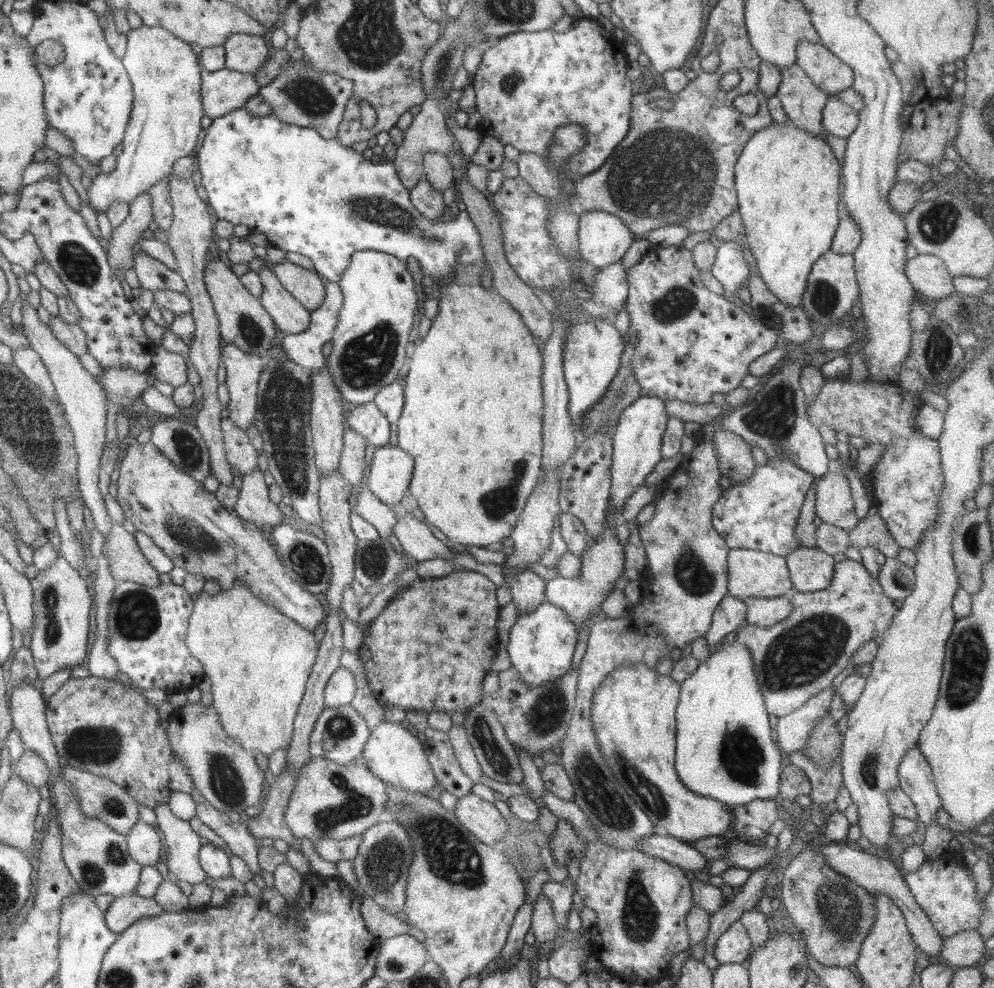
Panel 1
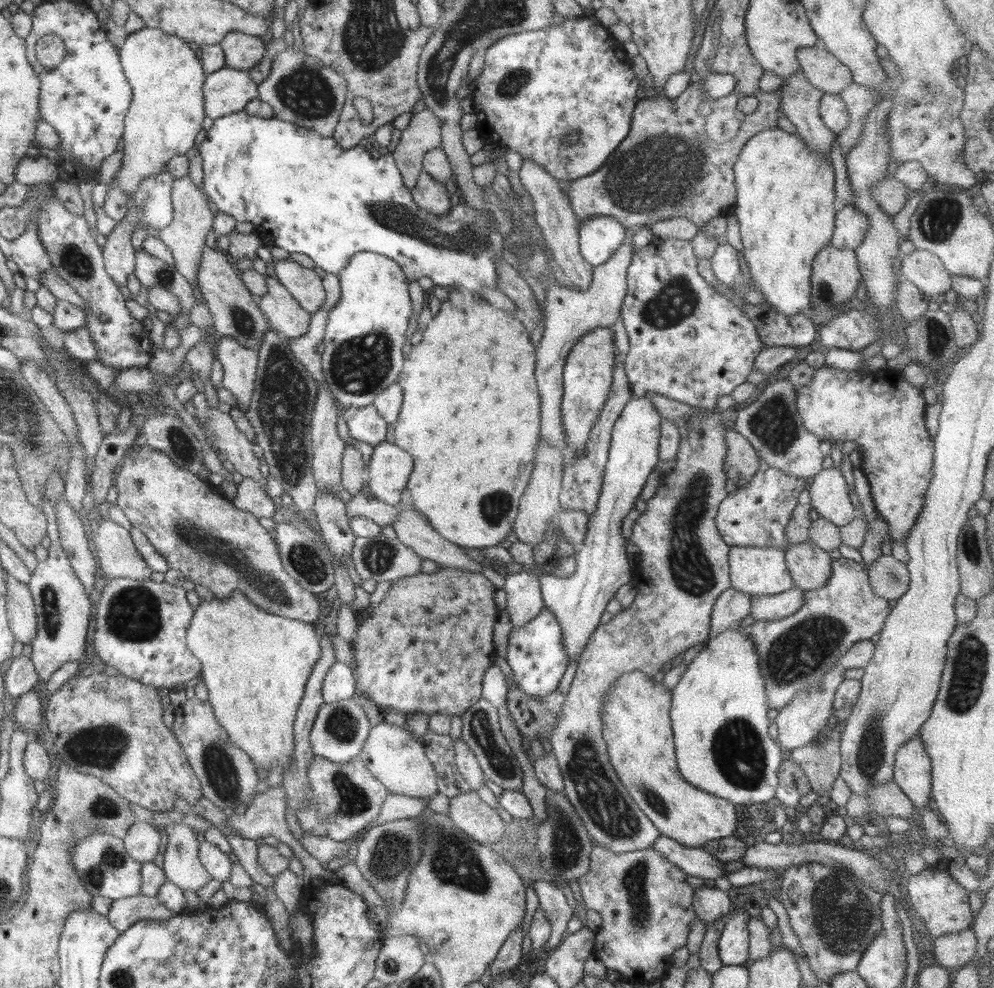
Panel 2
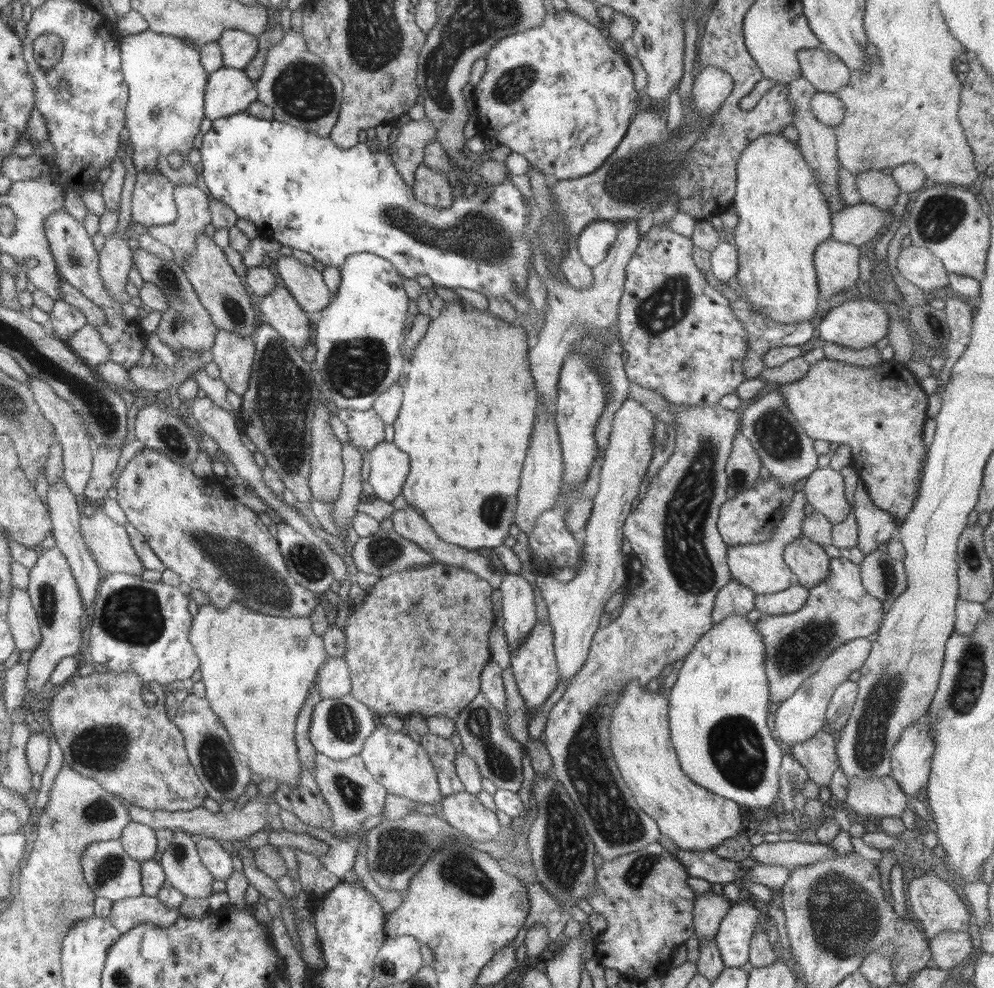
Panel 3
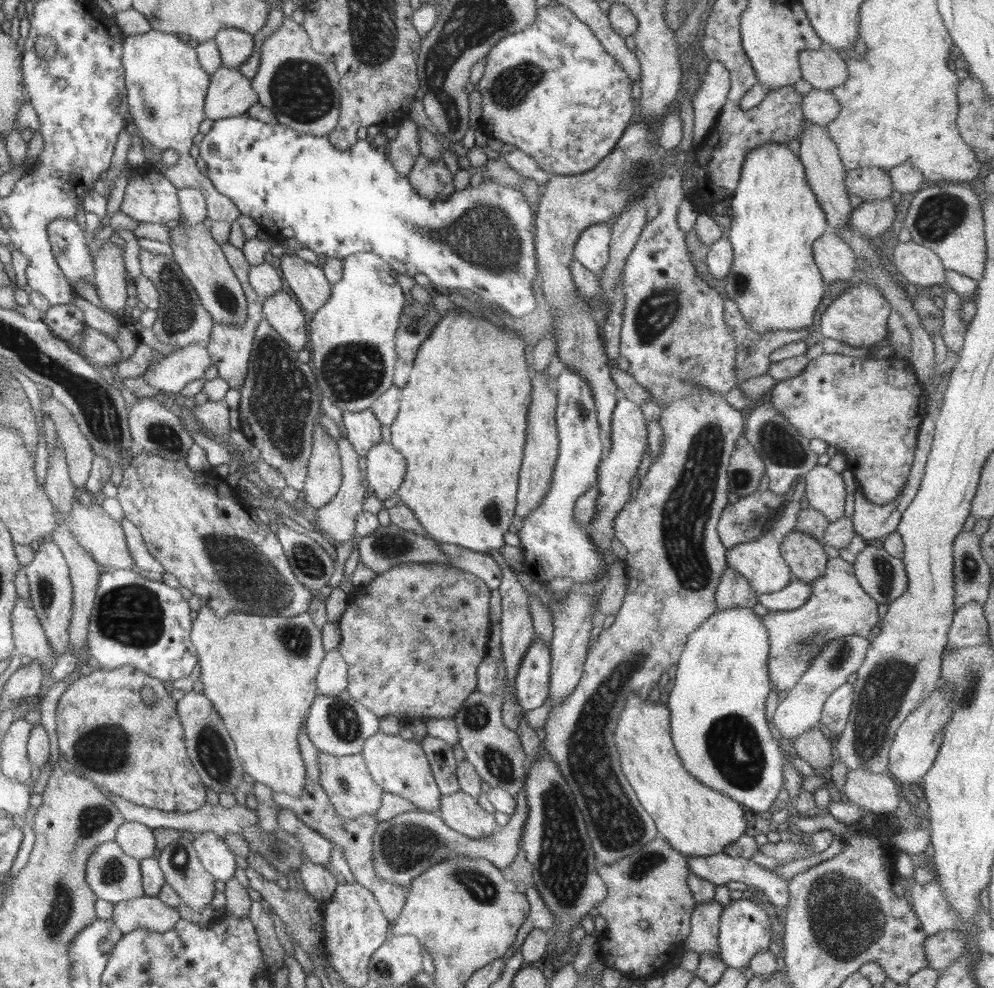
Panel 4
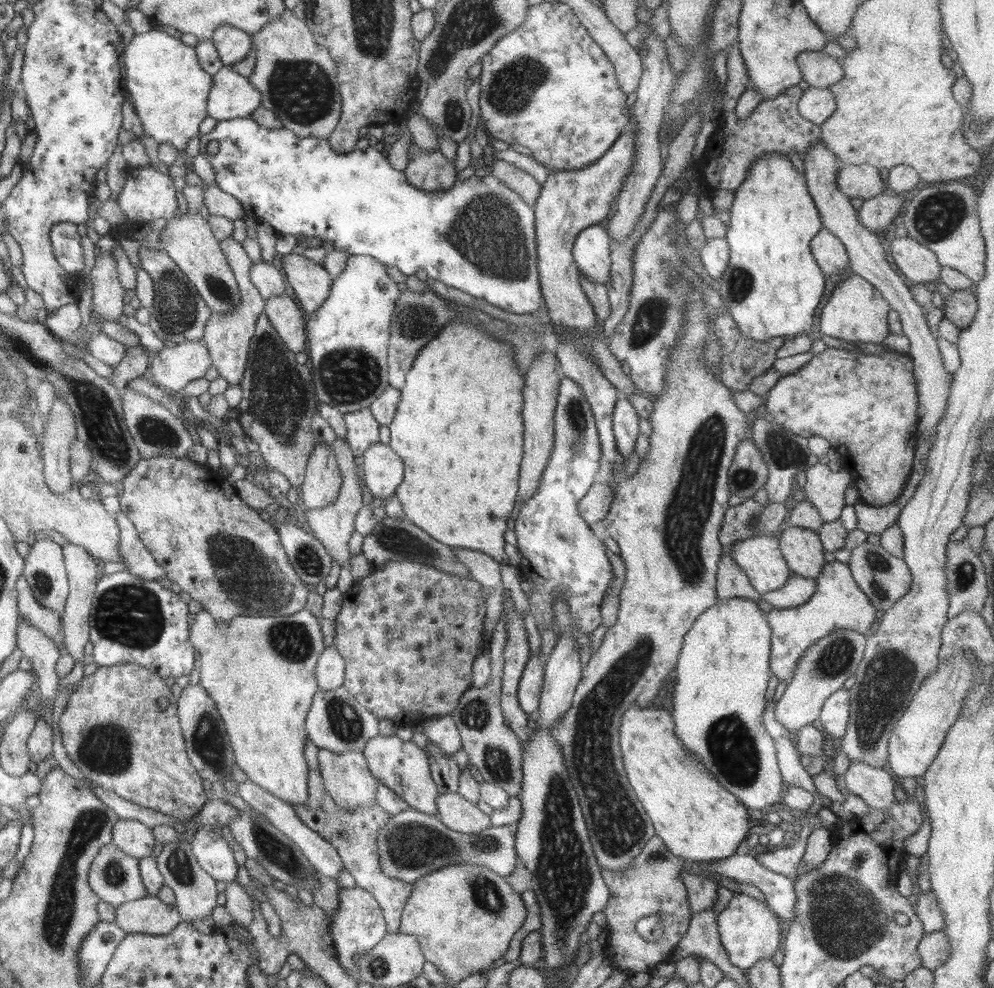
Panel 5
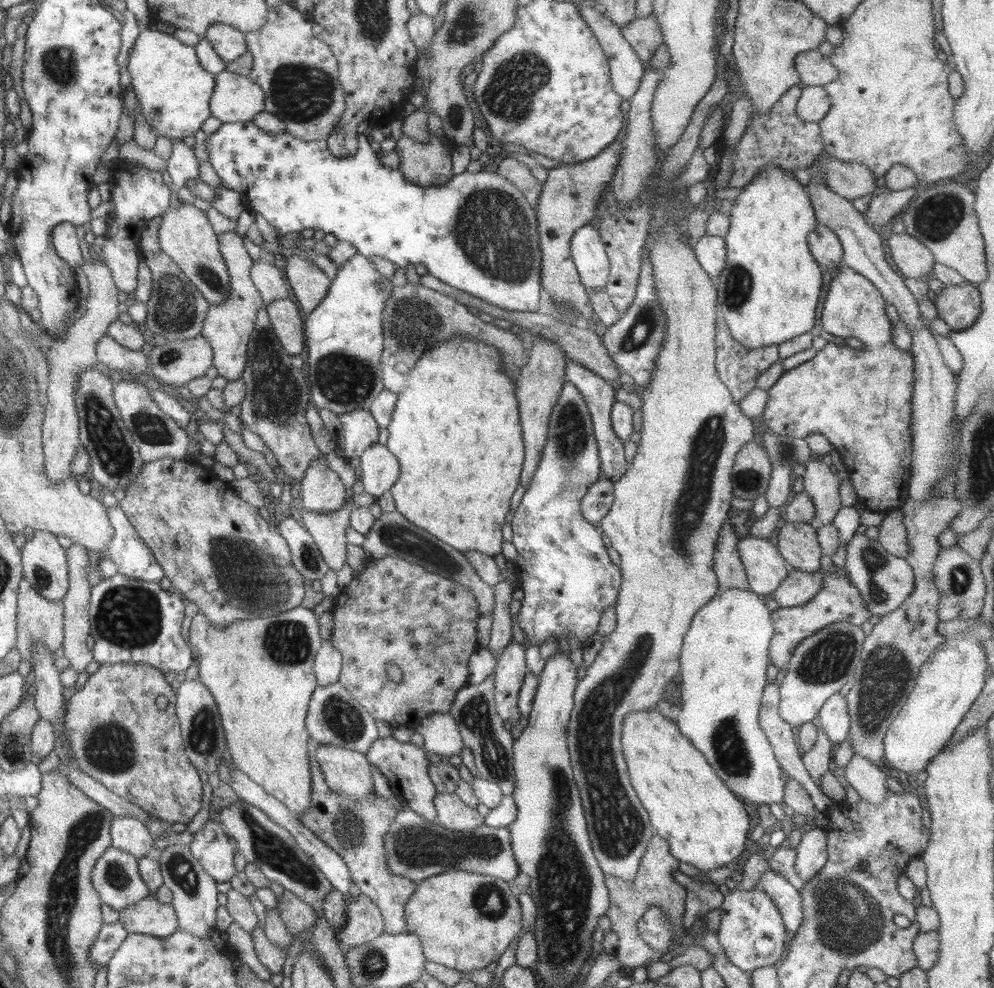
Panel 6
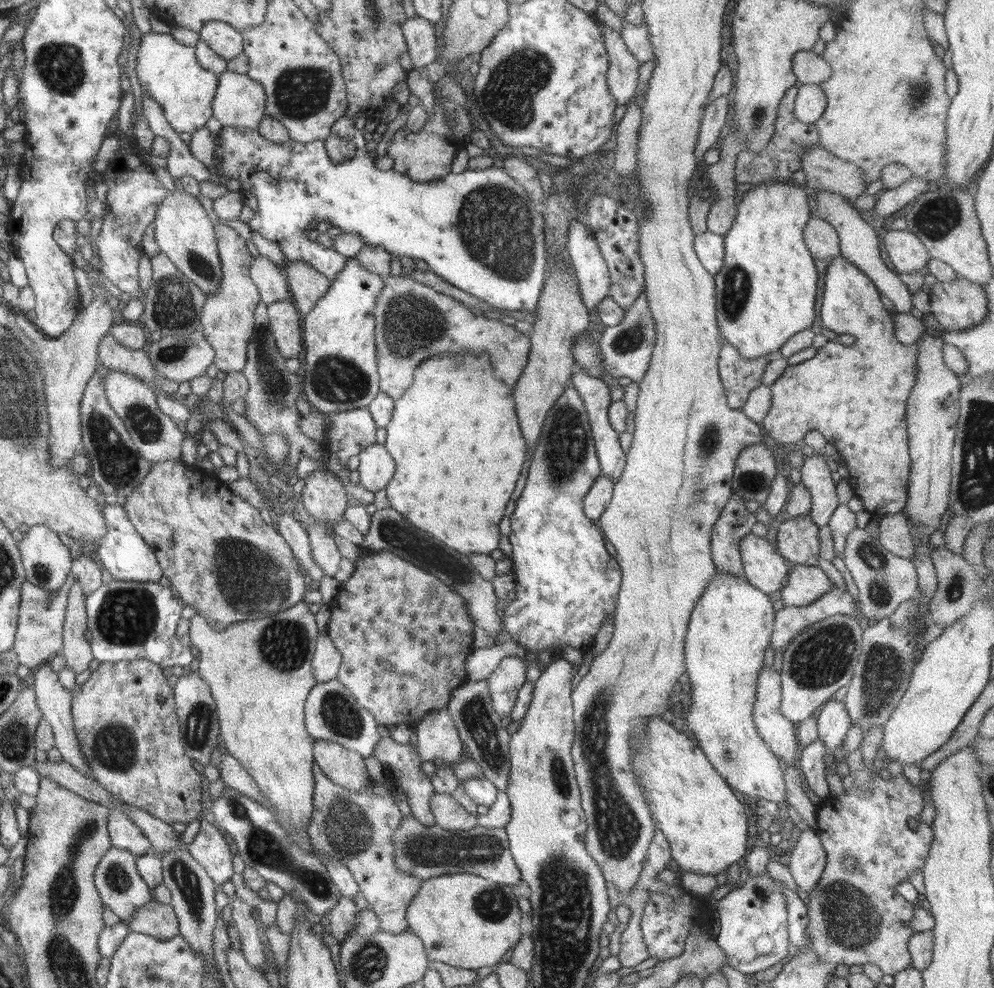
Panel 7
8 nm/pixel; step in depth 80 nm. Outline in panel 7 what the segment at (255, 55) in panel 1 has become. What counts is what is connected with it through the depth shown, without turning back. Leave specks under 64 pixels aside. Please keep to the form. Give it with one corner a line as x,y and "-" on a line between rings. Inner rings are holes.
209,20
198,32
202,39
218,56
229,61
243,52
241,31
221,20

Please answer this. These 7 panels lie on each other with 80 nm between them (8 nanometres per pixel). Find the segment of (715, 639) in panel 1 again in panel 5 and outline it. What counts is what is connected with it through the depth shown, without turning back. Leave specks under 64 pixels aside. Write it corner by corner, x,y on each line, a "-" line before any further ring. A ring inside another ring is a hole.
731,546
723,548
717,570
717,598
745,598
758,602
761,594
750,584
747,574
731,556

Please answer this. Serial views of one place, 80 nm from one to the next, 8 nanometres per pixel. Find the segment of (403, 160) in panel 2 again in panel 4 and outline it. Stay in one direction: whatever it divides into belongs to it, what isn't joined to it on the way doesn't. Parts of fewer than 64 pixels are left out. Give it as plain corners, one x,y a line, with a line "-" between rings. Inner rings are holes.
410,118
404,119
398,126
398,135
390,143
388,158
398,174
408,177
417,156
421,154
419,147
419,126

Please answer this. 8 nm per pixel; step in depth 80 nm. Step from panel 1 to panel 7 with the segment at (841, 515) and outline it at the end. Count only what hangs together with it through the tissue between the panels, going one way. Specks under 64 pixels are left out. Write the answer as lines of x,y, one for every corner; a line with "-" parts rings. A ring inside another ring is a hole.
820,454
804,459
801,483
811,496
810,519
819,527
826,527
839,504
837,484
832,481
830,467

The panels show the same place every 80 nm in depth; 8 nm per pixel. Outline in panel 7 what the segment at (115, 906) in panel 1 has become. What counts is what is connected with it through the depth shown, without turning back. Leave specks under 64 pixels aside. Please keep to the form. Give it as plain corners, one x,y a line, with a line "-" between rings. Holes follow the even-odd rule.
150,901
140,906
127,922
130,932
140,932
158,940
179,936
179,922
171,904

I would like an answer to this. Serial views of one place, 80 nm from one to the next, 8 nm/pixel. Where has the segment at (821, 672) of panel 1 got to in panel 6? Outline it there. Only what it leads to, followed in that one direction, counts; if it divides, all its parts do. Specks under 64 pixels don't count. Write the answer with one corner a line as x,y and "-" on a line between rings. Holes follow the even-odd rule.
836,567
833,573
827,573
825,570
820,570
823,573
822,588
803,605
795,607
780,607
777,610
771,612
772,624
774,627
774,634
772,635
769,647
769,660
776,669
786,672
788,663
790,663
790,657
794,653
794,649
804,640
807,636
812,636
815,632
822,630
825,626
834,622
849,622
854,626
862,626
869,622
871,612
868,610
860,591
854,586
854,583
846,577
847,570

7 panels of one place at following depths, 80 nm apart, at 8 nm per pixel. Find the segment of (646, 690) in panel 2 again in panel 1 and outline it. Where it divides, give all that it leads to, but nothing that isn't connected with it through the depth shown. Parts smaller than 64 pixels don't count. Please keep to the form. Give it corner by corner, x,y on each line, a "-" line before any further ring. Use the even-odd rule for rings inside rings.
622,664
618,670
610,672
610,676
604,678
602,686
596,688
594,692
594,700
592,701
592,725
594,725
594,733
596,733
596,740
599,744
600,752
605,758
608,768
615,774
616,781
620,784
620,787
624,788
624,791
630,796
631,800
638,805
652,821
652,824
656,827
664,827
667,830
667,834
685,843
694,842
696,839
706,838
709,836
724,835
732,822
731,806
720,803
704,797
696,795
696,793
686,789
686,786
680,781
678,773
675,769
675,748
676,748
676,707
678,706
678,697
680,697
680,683
674,682
670,675
662,676
656,672
656,670
650,670
648,666
644,664
632,664
632,666
626,666

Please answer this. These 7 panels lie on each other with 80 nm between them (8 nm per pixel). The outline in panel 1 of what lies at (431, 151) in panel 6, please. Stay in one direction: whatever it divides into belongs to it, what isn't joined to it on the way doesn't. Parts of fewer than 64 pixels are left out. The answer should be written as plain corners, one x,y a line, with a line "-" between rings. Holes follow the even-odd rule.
422,178
414,188
409,190
409,198
418,213
428,220
439,220
448,216
443,193
436,191
426,178

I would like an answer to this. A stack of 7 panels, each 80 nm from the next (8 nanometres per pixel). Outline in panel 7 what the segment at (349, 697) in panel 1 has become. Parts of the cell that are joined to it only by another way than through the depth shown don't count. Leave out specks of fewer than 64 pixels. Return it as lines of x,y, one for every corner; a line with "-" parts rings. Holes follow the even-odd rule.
319,633
311,662
313,676
317,683
337,679
341,663
341,654
334,647
332,639
326,633

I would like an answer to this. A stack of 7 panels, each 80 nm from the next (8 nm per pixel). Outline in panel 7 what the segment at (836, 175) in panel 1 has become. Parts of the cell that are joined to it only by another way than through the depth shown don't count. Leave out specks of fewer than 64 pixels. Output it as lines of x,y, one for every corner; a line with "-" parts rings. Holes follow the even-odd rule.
768,182
761,183
758,188
749,190
748,192
739,195
738,214
728,230
728,233
724,236
724,264
722,270
714,275
715,280
715,297
716,297
716,322
718,322
720,337
724,337
732,346
740,353
744,358
753,359
757,356
765,354
776,354
779,352
780,347
794,334
802,332
807,328
811,328
816,314
816,290
818,286
816,282
818,280
818,272
814,265
814,258
810,255
804,240
802,240
802,231
804,227
810,221
810,208
808,207
808,198
802,188
795,182

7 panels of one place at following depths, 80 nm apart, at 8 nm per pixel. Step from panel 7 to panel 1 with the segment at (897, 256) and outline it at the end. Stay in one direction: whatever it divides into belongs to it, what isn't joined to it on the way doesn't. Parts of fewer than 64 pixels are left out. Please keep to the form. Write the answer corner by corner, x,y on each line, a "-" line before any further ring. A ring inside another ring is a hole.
918,254
908,259
905,273
915,292
929,299
939,301
955,291
953,277
938,256

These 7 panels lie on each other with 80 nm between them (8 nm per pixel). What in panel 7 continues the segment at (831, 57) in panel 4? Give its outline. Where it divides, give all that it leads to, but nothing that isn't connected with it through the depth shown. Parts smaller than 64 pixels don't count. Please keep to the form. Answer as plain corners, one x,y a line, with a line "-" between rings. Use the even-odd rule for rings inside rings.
811,50
798,51
792,59
793,73
803,84
816,84
831,77
830,65
817,53

